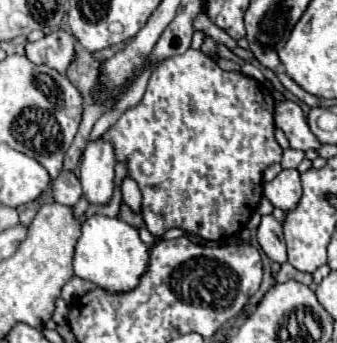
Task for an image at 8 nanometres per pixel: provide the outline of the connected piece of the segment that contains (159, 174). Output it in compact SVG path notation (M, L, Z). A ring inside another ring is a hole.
M190 48L186 54L182 54L178 58L168 58L166 62L162 62L162 66L158 66L158 70L154 70L140 104L136 104L134 108L128 108L116 120L116 124L110 126L104 134L104 140L110 142L114 148L116 160L126 164L128 178L132 178L142 192L142 212L148 214L148 230L152 234L158 236L170 228L182 228L182 230L188 230L204 240L224 240L224 238L236 236L240 232L240 222L242 222L242 228L248 224L250 216L256 212L258 202L262 198L262 174L264 174L264 170L282 160L282 148L278 146L278 142L274 138L274 130L276 130L274 128L274 102L276 100L274 100L272 92L262 88L260 82L256 82L250 76L244 76L242 72L226 72L226 70L218 68L216 60L206 56L202 50Z

